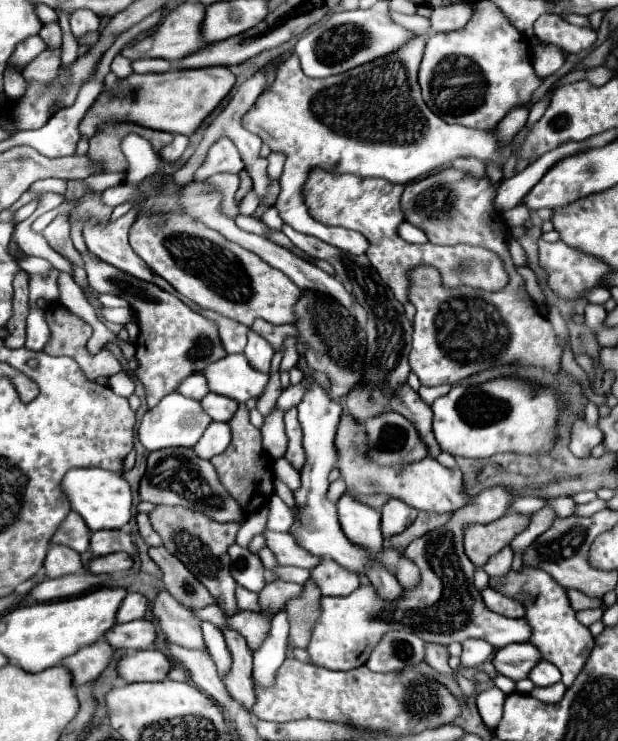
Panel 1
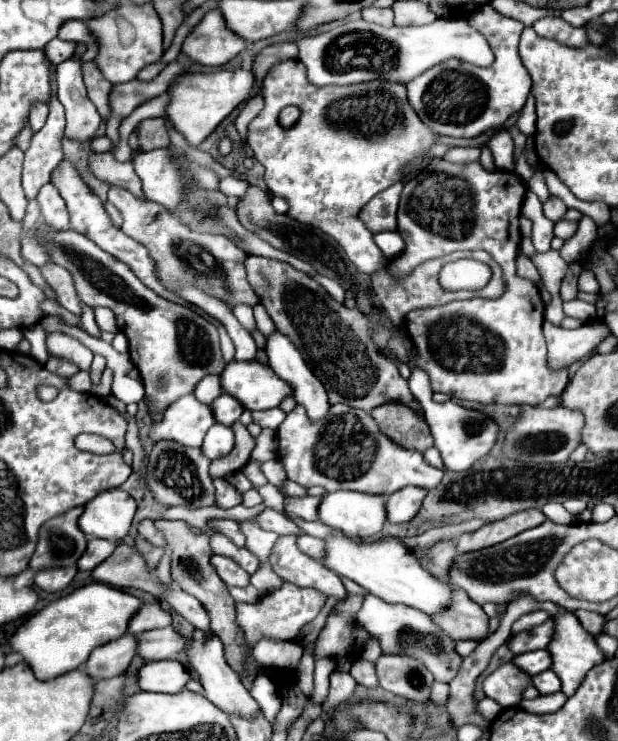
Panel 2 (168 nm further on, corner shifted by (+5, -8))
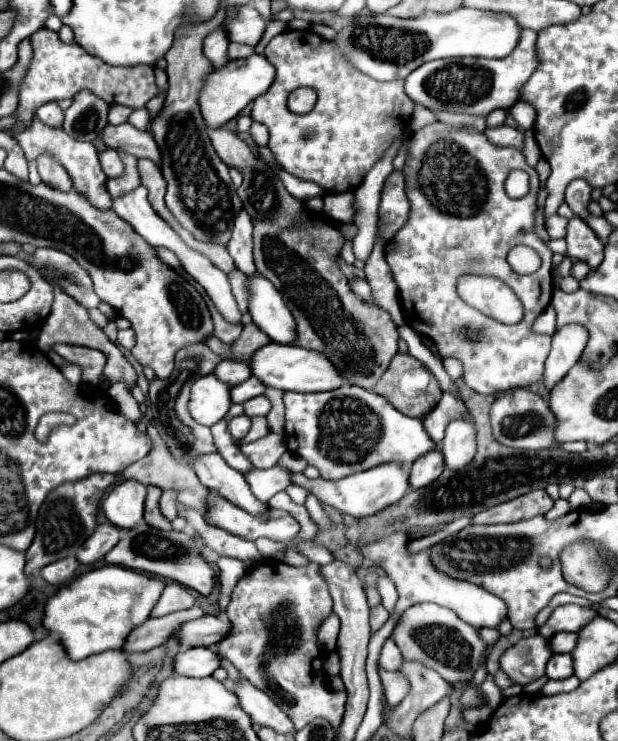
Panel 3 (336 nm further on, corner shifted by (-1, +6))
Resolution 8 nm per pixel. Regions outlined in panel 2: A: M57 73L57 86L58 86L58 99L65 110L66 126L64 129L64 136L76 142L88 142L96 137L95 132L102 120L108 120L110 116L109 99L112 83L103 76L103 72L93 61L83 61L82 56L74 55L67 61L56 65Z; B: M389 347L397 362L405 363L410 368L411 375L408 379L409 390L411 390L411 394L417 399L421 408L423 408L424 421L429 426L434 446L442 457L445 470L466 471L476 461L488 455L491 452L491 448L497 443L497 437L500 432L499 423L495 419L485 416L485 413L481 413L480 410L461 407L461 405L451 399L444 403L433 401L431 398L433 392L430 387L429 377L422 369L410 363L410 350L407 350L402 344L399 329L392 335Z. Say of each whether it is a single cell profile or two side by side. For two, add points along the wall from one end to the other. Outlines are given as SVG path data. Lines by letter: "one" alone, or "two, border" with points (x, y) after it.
A: two, border (83, 61), (81, 63), (81, 73), (86, 96), (102, 119)
B: one

